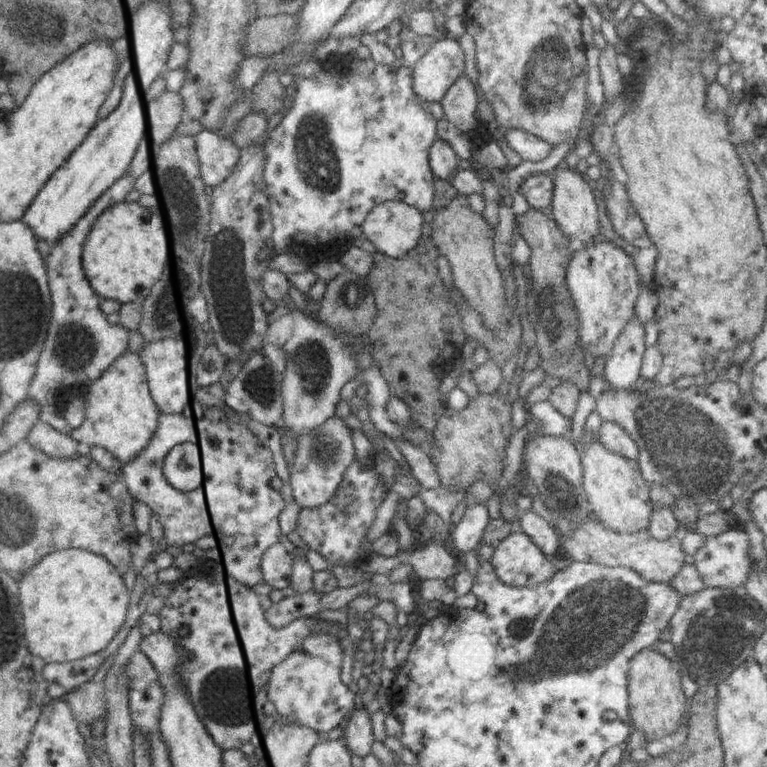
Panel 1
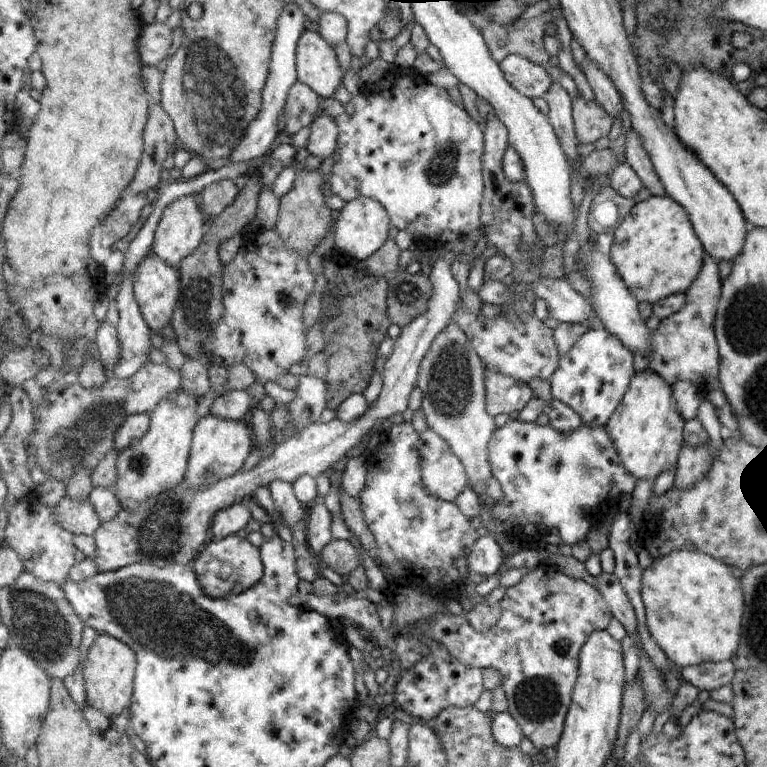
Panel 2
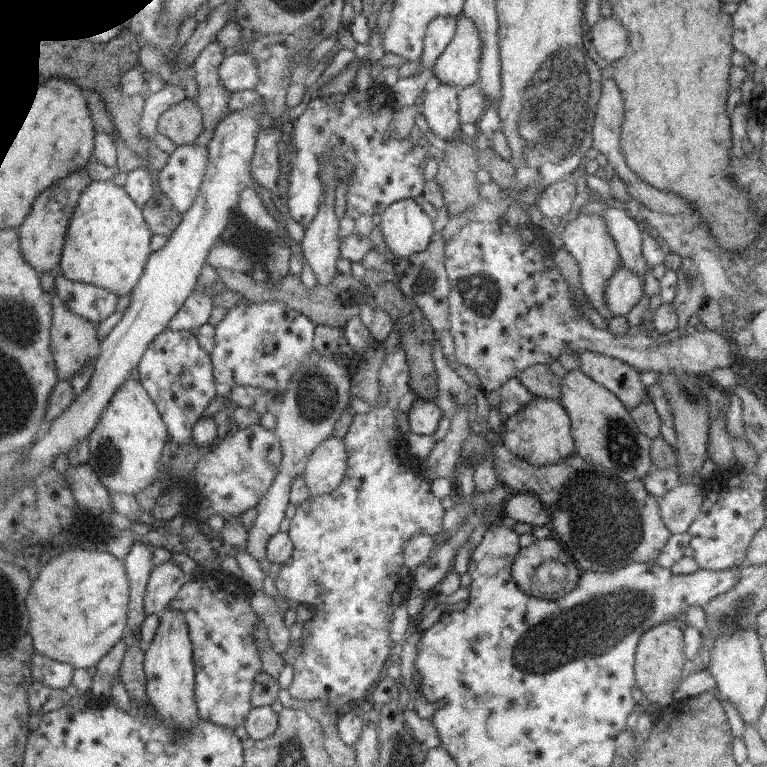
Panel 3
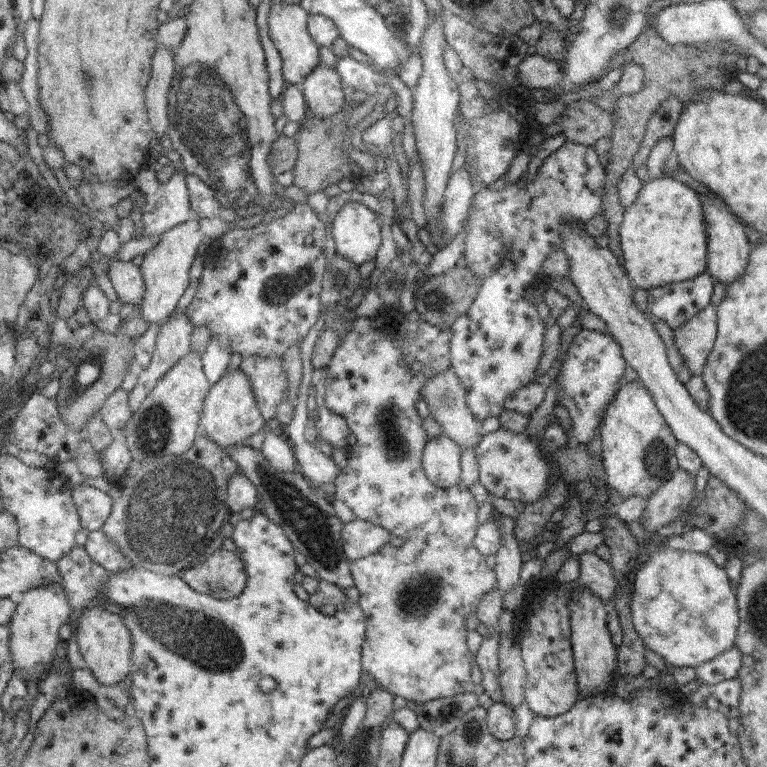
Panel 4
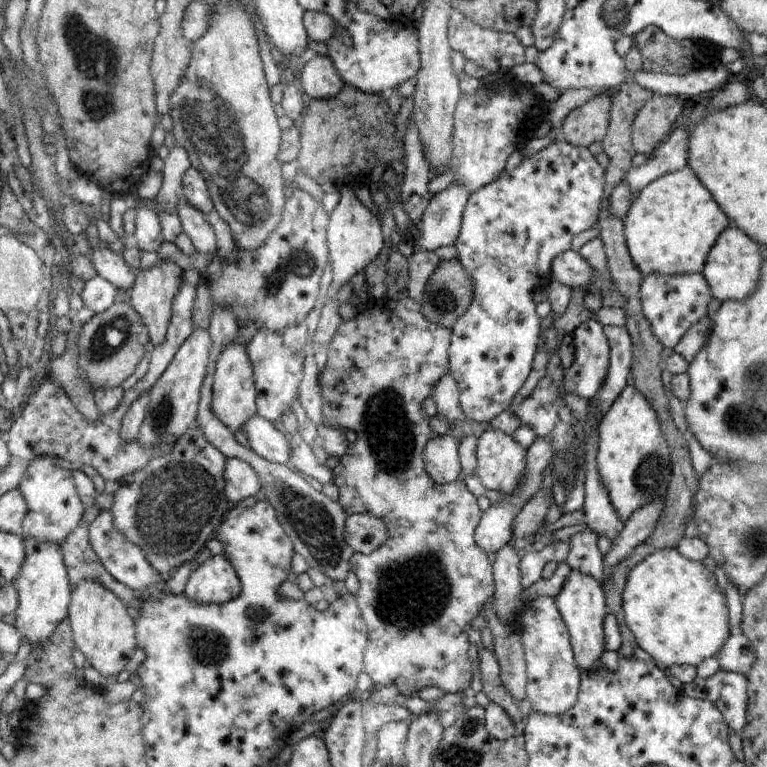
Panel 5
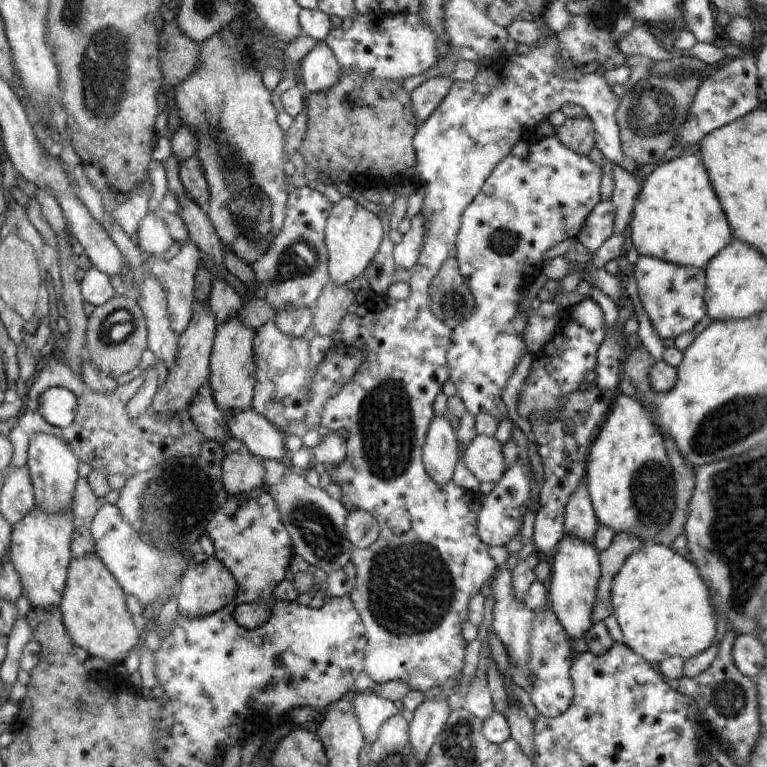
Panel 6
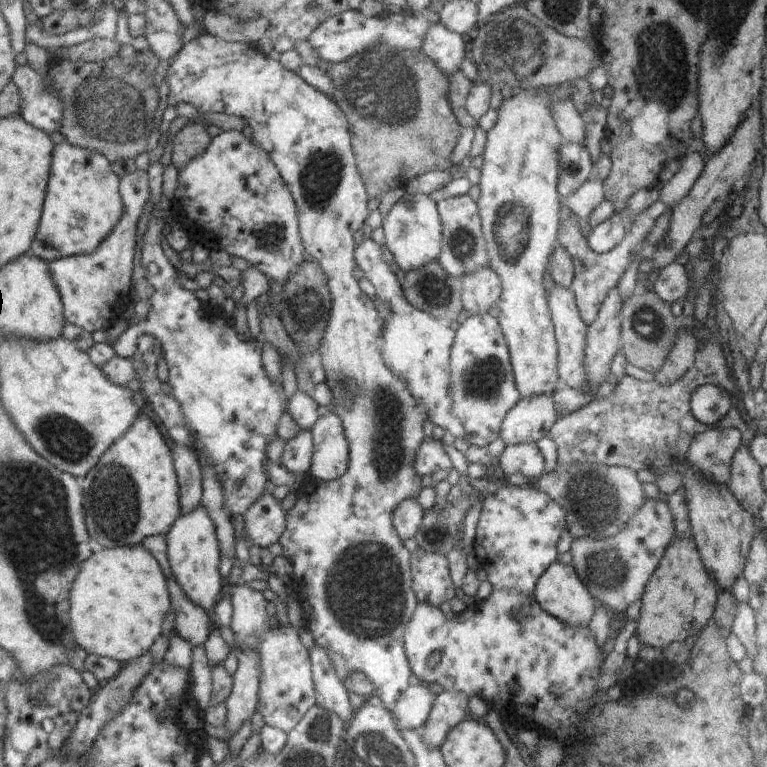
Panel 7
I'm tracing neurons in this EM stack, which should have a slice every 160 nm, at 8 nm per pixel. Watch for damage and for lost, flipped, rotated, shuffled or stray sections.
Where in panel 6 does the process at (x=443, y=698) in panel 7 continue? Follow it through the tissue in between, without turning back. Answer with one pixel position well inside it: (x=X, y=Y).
(x=340, y=734)

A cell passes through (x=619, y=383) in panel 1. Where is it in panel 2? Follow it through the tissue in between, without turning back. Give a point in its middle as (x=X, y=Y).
(x=134, y=337)

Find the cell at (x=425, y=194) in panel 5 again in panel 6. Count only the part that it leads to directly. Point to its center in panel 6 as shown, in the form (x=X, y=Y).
(x=424, y=99)

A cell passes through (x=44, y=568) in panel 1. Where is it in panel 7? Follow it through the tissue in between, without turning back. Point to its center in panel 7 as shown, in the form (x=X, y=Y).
(x=120, y=605)

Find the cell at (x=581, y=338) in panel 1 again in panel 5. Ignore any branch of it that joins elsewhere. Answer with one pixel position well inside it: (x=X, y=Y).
(x=112, y=267)

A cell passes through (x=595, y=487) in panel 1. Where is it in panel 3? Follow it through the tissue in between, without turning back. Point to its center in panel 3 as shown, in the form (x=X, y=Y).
(x=604, y=433)

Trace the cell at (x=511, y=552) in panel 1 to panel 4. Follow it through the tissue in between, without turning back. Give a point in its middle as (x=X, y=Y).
(x=222, y=576)

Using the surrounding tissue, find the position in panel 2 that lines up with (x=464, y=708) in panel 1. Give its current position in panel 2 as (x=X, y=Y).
(x=297, y=707)

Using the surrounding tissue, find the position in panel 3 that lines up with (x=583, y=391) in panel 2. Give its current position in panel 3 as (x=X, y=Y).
(x=183, y=391)

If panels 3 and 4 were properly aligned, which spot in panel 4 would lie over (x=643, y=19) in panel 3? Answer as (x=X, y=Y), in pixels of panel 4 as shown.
(x=123, y=19)

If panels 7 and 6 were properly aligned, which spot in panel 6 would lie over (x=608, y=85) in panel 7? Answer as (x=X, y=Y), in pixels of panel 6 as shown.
(x=158, y=85)

